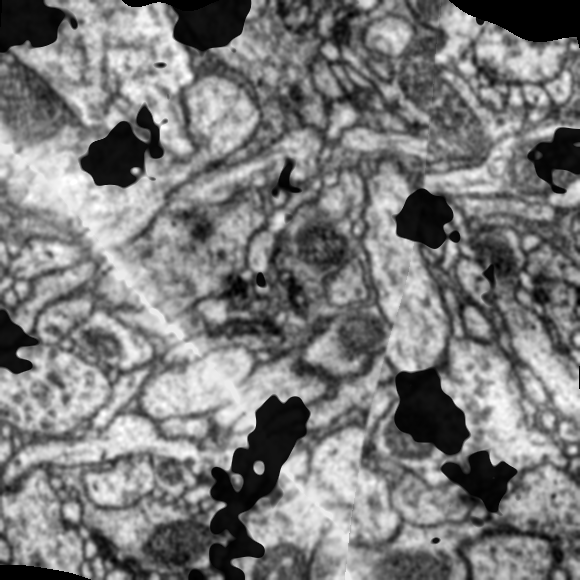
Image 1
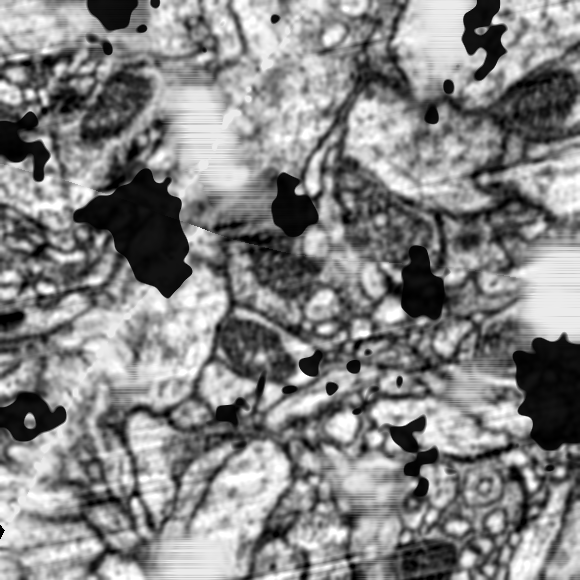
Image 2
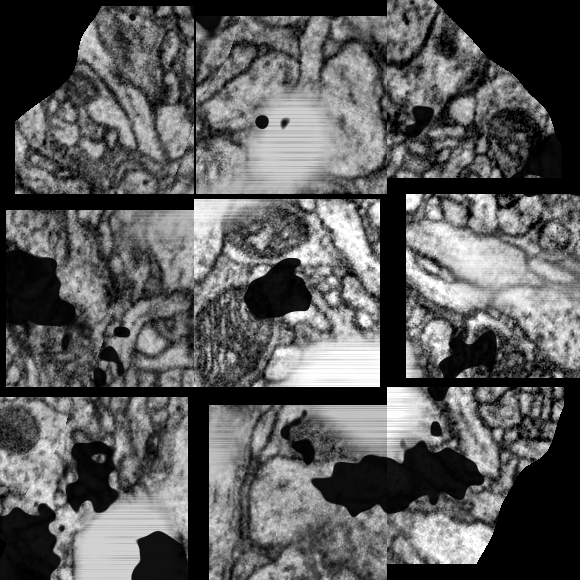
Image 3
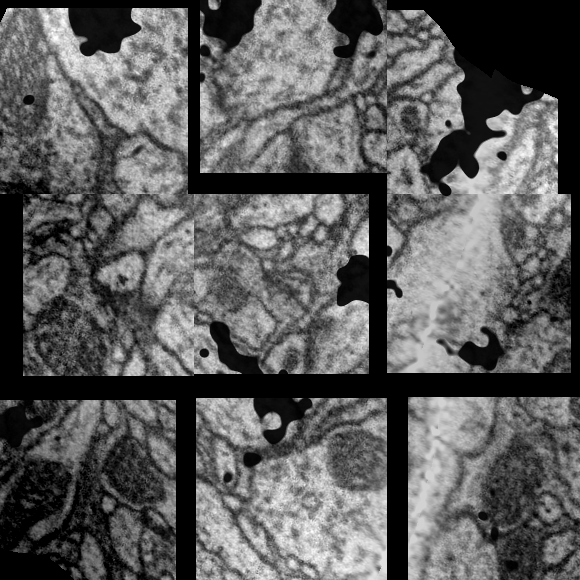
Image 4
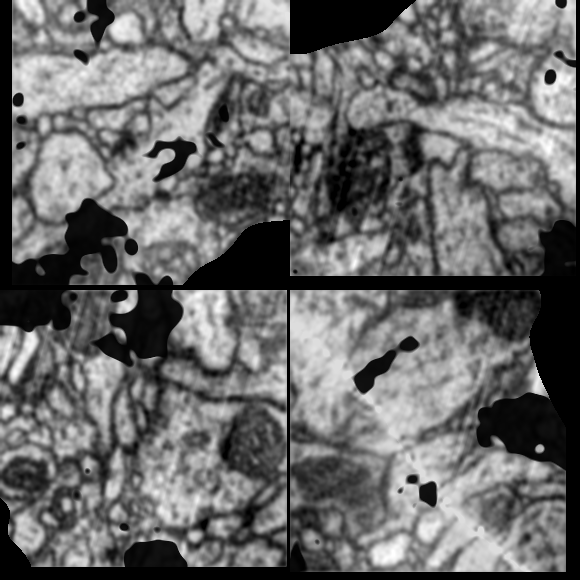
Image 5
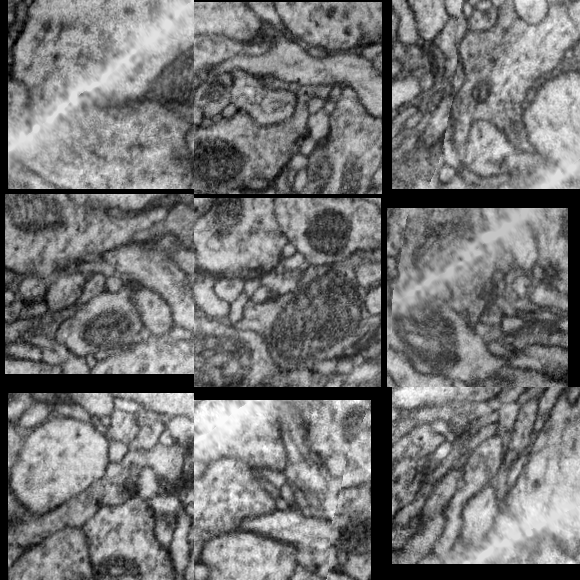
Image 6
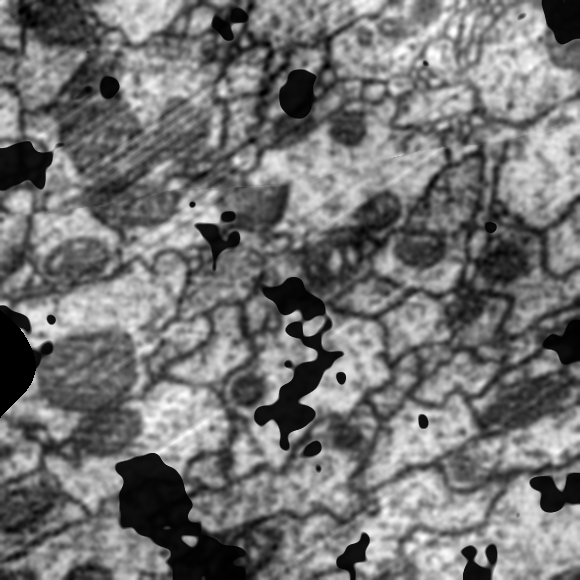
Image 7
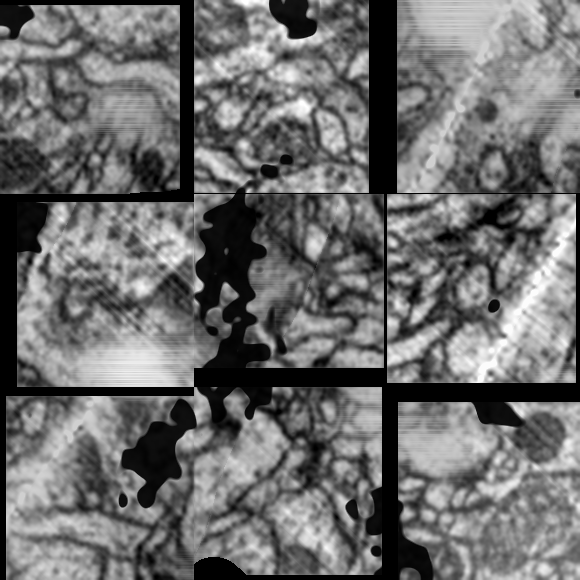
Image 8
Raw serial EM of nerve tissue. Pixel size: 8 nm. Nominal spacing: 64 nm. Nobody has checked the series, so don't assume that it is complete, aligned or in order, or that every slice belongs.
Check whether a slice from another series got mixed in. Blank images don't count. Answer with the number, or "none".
7

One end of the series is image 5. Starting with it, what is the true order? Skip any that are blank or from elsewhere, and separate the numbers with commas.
5, 4, 1, 6, 8, 3, 2

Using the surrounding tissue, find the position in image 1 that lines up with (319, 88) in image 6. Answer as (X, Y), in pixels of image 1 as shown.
(69, 471)

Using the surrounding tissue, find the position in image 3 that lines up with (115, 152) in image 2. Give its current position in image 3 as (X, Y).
(96, 314)

